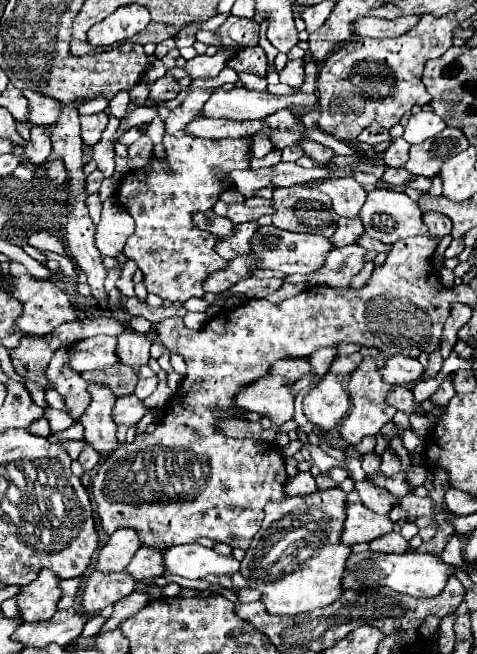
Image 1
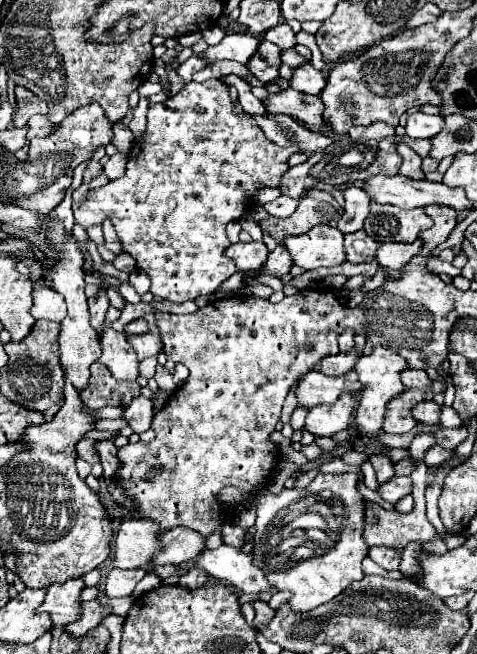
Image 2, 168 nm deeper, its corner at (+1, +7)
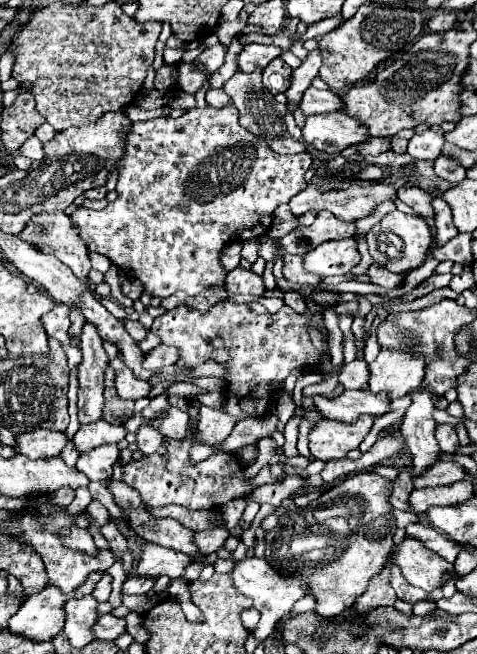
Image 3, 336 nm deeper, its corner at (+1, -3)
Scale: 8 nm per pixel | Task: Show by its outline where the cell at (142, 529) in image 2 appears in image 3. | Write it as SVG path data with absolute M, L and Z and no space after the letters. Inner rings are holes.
M144 541L140 559L136 563L136 573L144 575L144 577L152 577L152 579L156 579L160 575L168 575L172 579L178 579L178 577L182 577L184 567L188 567L188 565L190 563L186 563L184 553Z

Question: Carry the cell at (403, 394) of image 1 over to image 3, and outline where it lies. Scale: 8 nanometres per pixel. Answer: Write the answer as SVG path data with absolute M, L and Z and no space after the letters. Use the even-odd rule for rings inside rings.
M436 425L436 439L438 439L438 445L440 445L442 451L454 453L454 449L458 445L458 437L456 437L454 427L450 427L450 425Z

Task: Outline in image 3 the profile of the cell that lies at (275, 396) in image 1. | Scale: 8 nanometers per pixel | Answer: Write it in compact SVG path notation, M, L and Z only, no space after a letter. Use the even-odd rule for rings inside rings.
M344 391L338 397L324 397L324 395L314 395L314 403L322 417L326 419L336 419L336 421L356 421L358 415L374 415L380 417L388 413L390 401L386 399L386 393L370 393L370 391Z

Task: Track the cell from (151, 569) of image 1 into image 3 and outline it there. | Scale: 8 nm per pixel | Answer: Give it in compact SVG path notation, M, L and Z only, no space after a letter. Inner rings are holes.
M214 527L214 529L206 529L206 531L198 531L198 533L194 533L194 545L196 545L200 555L210 555L218 547L224 545L228 535L230 533L224 527Z

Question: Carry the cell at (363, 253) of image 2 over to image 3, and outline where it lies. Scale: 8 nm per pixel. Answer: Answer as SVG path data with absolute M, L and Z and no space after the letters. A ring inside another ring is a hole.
M376 261L368 267L366 275L368 275L368 279L370 279L372 283L378 283L378 285L382 285L382 287L396 287L396 285L402 281L402 275L388 271L386 267L378 265Z

